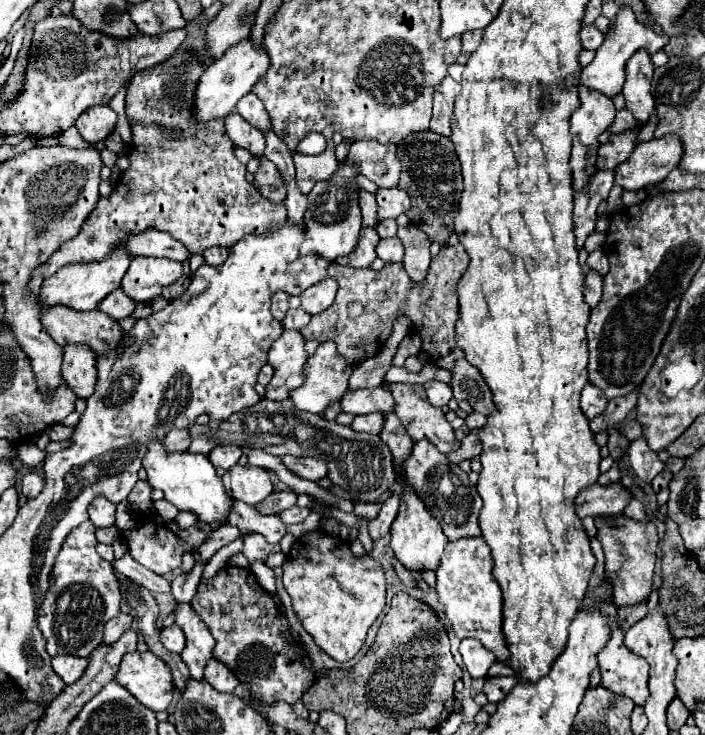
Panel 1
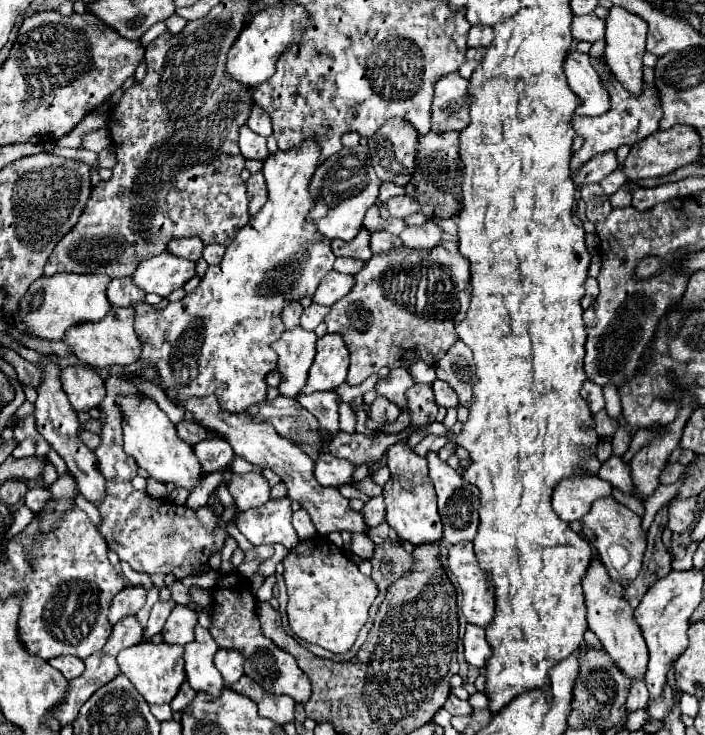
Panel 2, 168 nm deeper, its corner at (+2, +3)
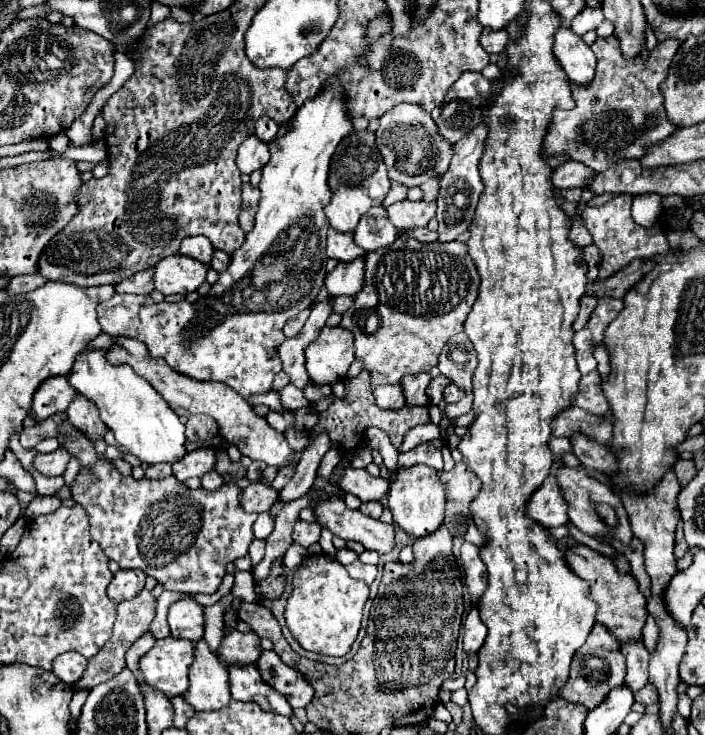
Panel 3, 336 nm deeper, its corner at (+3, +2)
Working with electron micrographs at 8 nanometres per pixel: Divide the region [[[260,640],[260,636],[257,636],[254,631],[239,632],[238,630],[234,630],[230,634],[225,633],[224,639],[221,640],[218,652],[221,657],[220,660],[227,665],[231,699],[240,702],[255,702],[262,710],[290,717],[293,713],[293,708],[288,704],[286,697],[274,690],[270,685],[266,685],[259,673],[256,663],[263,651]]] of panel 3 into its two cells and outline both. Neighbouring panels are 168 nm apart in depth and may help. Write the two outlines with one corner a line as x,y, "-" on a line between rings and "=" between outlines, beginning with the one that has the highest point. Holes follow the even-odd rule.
234,630
230,634
225,633
218,649
220,660
227,667
231,665
244,666
252,662
257,663
259,655
263,651
260,640
260,636
257,636
254,631
239,632
=
255,662
244,666
231,665
227,670
231,699
255,702
262,710
291,716
293,708
288,704
286,697
270,685
266,685

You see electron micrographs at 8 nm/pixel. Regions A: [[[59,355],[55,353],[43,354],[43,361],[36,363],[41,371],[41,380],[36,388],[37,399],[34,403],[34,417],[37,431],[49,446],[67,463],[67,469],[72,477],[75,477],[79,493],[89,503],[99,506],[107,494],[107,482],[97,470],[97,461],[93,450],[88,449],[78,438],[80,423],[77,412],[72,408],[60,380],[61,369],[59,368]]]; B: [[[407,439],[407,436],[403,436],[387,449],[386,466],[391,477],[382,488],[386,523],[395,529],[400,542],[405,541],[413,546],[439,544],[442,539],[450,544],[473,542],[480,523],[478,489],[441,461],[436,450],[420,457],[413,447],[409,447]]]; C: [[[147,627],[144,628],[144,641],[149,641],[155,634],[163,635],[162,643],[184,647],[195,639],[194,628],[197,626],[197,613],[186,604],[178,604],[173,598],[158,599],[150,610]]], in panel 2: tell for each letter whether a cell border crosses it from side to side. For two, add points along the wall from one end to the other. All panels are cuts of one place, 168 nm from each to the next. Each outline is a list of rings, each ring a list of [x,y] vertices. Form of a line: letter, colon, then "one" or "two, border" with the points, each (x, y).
A: one
B: two, border (426, 456), (427, 473), (435, 492), (443, 538)
C: two, border (178, 604), (170, 611), (162, 629), (159, 631)

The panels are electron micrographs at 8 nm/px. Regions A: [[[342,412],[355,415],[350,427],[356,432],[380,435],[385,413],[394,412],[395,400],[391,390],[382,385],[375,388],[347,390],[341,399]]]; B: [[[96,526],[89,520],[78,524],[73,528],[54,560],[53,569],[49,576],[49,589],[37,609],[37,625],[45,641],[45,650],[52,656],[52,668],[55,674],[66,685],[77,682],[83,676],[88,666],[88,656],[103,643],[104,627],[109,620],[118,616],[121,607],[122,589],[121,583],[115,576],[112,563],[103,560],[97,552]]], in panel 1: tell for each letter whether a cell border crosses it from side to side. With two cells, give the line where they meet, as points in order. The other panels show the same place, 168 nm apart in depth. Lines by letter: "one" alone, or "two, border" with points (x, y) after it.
A: two, border (384, 413), (372, 411), (355, 416)
B: two, border (52, 657), (59, 654), (71, 654), (87, 658)

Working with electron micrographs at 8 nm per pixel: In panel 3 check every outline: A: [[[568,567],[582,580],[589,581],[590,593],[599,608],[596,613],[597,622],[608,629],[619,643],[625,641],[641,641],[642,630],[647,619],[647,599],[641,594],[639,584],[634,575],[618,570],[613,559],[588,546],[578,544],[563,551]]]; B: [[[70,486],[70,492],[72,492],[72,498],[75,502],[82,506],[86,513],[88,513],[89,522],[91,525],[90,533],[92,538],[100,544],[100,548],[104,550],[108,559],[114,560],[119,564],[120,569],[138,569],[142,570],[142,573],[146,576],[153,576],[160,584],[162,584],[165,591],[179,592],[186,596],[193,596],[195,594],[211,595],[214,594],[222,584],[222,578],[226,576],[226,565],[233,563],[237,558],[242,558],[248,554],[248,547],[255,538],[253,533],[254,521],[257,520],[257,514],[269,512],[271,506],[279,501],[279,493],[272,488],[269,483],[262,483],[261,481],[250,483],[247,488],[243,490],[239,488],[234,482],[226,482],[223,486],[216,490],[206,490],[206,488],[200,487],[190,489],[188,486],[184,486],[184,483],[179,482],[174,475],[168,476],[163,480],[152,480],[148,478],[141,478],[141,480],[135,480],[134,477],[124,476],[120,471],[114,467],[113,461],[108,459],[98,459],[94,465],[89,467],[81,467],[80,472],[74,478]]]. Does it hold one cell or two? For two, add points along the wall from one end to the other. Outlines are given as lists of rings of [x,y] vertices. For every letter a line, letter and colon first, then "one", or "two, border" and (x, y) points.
A: one
B: two, border (242, 490), (240, 494), (242, 508), (246, 512), (254, 512), (256, 514)

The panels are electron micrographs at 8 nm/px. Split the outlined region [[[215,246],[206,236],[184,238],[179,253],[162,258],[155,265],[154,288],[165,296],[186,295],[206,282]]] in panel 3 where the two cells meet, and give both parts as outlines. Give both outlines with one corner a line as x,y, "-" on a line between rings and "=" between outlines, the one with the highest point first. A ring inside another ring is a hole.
202,235
184,238
179,246
179,254
189,256
207,265
210,265
214,251
215,246
212,245
210,239
=
173,254
157,262
154,273
154,288
165,296
186,295
198,290
206,282
210,265
182,254

